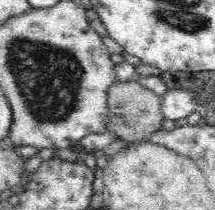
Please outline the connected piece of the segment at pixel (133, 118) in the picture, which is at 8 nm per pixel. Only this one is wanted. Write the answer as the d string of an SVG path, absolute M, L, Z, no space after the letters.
M115 80L108 89L106 101L107 119L103 133L113 133L116 141L120 141L125 147L133 143L147 142L155 133L163 130L165 112L161 108L162 96L153 90L141 85L138 81Z

